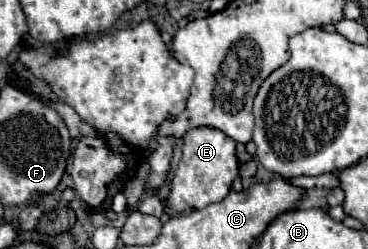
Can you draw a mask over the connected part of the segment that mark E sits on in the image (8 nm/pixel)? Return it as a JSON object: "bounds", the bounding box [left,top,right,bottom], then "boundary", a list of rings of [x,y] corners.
{"bounds":[168,127,238,213],"boundary":[[[208,127],[190,129],[184,135],[182,159],[180,159],[178,171],[172,179],[172,191],[168,195],[168,207],[174,213],[188,213],[192,209],[202,209],[210,203],[222,201],[230,193],[236,177],[238,177],[236,141],[218,129],[208,129]]]}

